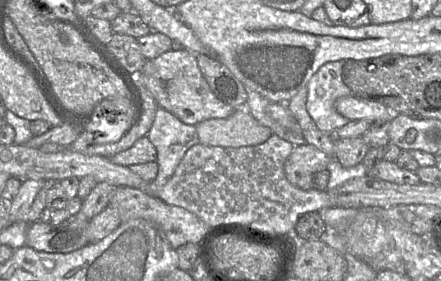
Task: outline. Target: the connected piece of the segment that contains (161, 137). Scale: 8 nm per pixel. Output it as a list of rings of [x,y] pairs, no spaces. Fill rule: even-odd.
[[[158,107],[153,124],[147,133],[157,150],[158,174],[149,183],[149,195],[164,186],[173,175],[186,151],[199,143],[196,127],[181,122],[167,110]]]

